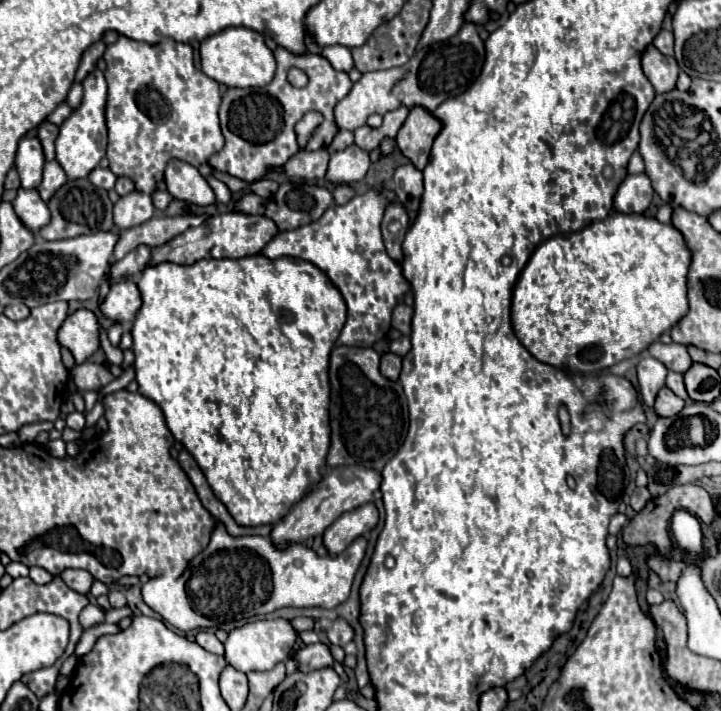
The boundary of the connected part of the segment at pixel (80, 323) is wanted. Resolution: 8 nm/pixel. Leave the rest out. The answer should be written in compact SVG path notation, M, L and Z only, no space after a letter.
M77 310L67 316L57 338L61 346L73 352L75 362L81 364L99 348L99 320L91 310Z

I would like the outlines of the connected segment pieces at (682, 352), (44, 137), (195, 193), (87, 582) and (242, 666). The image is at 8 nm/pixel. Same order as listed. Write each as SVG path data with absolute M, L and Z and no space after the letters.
M653 342L653 344L649 346L649 354L651 354L653 358L657 358L659 362L663 362L669 370L681 372L681 374L687 372L687 370L691 368L691 364L693 364L693 360L691 360L691 356L689 356L689 352L687 352L687 346L675 344L675 342L671 342L671 344Z
M41 122L41 126L39 126L39 142L43 144L43 154L45 154L45 160L49 162L49 160L53 160L55 158L55 138L57 138L57 134L59 134L59 128L55 126L55 124L51 124L51 122Z
M171 160L165 170L167 190L175 200L183 200L197 206L211 206L217 202L215 192L199 170L187 162Z
M63 570L61 578L71 590L75 590L79 594L87 594L93 584L93 576L87 570Z
M277 618L277 620L259 620L249 622L241 628L233 628L227 634L225 646L225 660L229 666L241 670L241 672L253 672L253 670L271 670L277 662L283 662L291 656L293 644L297 640L297 632L291 628L289 620Z

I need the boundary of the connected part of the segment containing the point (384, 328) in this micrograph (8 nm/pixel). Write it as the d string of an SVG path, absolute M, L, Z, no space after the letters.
M369 190L343 206L329 206L319 220L299 226L299 230L275 234L275 238L261 250L261 254L271 260L281 256L303 258L327 272L347 304L347 322L337 346L373 346L381 340L391 328L393 308L411 288L401 266L389 258L379 230L383 210L393 200L395 196L391 190Z

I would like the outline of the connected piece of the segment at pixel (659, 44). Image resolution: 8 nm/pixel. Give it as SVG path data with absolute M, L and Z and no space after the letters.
M661 30L661 32L655 36L653 46L655 46L661 54L671 56L671 54L673 54L673 34L671 34L669 30Z

